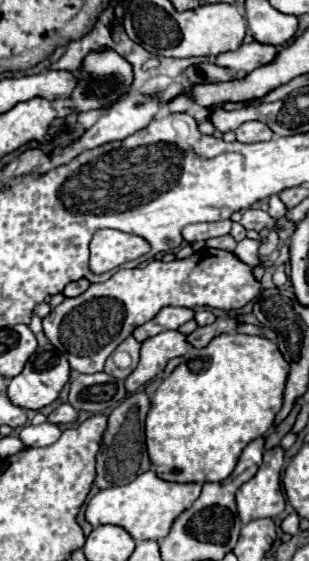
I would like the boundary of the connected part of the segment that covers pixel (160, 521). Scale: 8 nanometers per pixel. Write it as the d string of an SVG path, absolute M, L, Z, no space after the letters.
M148 470L124 486L112 486L92 496L86 502L84 520L90 522L94 528L102 524L122 526L136 542L162 540L162 536L170 532L170 520L174 520L178 512L190 508L190 504L200 496L200 488L200 484L170 484L158 480L158 476L152 470Z

